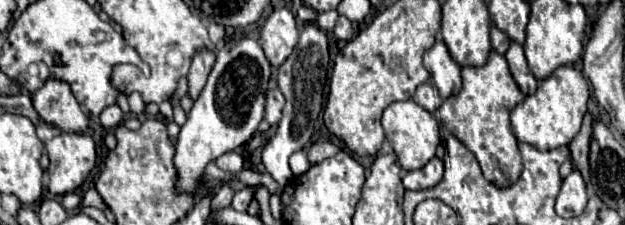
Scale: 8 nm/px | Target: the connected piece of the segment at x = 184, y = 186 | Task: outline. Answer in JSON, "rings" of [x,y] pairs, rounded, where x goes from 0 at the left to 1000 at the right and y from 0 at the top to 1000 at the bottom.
{"rings":[[[402,169],[366,178],[350,231],[347,276],[334,329],[328,391],[299,507],[299,542],[290,560],[280,676],[283,800],[280,844],[286,862],[306,862],[312,880],[331,853],[328,738],[347,711],[354,684],[395,640],[411,587],[424,498],[424,409],[434,338],[434,284],[421,240],[414,187]]]}

